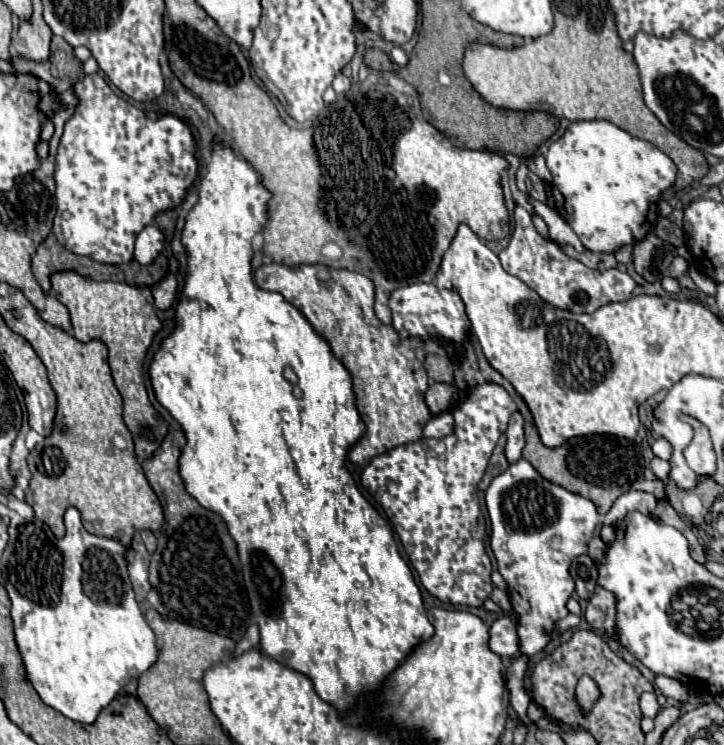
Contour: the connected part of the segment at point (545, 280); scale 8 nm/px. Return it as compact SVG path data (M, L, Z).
M516 206L514 222L516 222L514 234L508 246L498 254L498 258L508 274L520 278L524 284L536 290L542 300L560 310L570 310L570 312L594 312L604 304L630 300L636 282L626 272L620 272L616 268L592 270L582 262L578 262L576 258L568 258L556 242L546 240L538 234L538 230L532 224L530 212L526 212L522 206Z

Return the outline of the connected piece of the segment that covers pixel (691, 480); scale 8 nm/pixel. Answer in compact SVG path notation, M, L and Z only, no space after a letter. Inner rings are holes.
M670 460L670 478L680 490L692 490L702 476L694 474L684 460Z

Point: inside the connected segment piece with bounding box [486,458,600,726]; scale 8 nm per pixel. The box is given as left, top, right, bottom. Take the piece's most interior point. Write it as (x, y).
(538, 528)

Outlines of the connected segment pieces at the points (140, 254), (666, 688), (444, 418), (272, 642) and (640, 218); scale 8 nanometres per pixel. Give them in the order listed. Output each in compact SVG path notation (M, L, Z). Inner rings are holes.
M150 224L146 226L138 236L136 236L136 246L134 246L134 258L140 262L140 264L150 264L158 252L162 250L162 242L164 242L164 236L162 232Z
M656 676L654 684L662 690L662 694L666 698L674 698L676 702L686 702L688 700L688 688L684 684L680 684L678 680L674 678L668 678L668 676Z
M442 412L442 414L436 414L426 426L424 426L424 436L430 436L430 438L444 438L448 434L454 432L454 418L450 412Z
M220 138L212 140L210 160L206 164L206 172L200 178L198 186L198 200L186 216L186 224L182 230L182 246L186 250L186 280L184 288L178 290L176 296L176 328L170 336L160 342L158 352L150 362L150 382L156 394L156 400L172 414L172 418L182 426L186 436L186 446L178 458L180 476L186 484L186 490L200 502L200 506L220 514L232 538L238 544L238 554L242 562L244 586L250 598L252 614L260 626L260 650L270 658L290 666L296 672L306 674L314 690L322 700L336 706L340 712L346 712L352 706L362 706L362 698L378 688L382 688L386 676L410 654L414 646L428 640L434 634L434 626L426 618L426 610L422 604L420 588L414 582L414 576L408 564L398 554L398 546L388 522L376 512L376 508L362 496L352 480L350 472L344 466L348 448L352 448L364 434L366 426L358 414L356 398L352 390L352 376L344 368L344 364L332 354L330 344L314 330L314 326L304 318L304 314L284 300L278 292L268 292L256 286L252 278L252 238L262 232L264 224L268 222L268 200L272 194L264 188L260 174L254 166L244 160L236 150L224 146ZM290 366L298 376L300 398L294 396L294 386L284 378L282 370Z
M606 120L572 122L564 136L550 144L546 166L552 174L552 196L558 214L570 224L588 250L616 252L624 244L636 244L652 232L658 218L658 198L676 180L676 164L654 144L632 138L628 132Z

